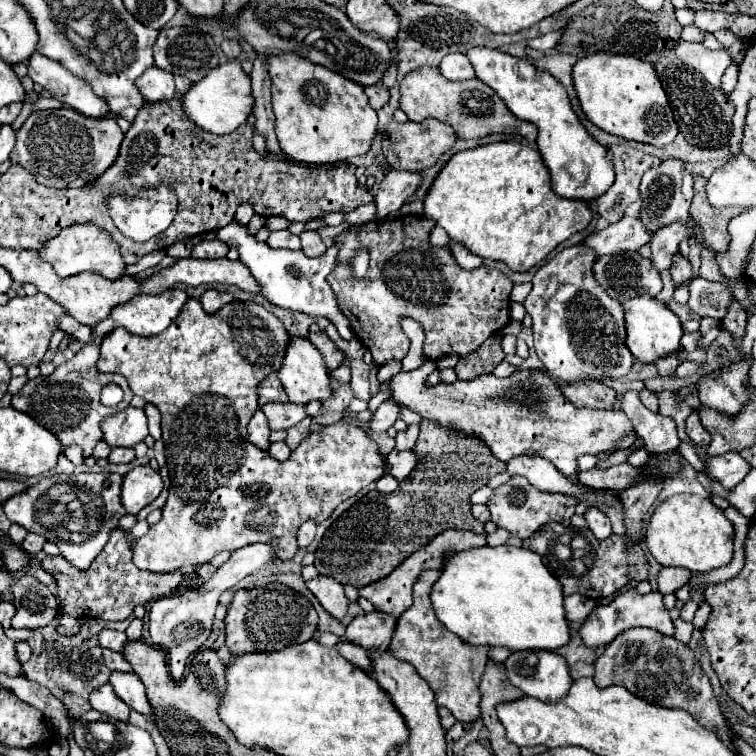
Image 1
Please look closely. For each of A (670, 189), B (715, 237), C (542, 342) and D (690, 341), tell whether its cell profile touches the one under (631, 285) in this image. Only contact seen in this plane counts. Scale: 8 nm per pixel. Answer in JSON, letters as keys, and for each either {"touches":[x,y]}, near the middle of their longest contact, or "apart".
{"A":"apart","B":"apart","C":{"touches":[601,286]},"D":"apart"}

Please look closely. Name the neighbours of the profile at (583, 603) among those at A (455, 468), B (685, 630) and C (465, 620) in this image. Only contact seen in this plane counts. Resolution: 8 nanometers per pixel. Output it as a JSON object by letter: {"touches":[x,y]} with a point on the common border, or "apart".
{"A":"apart","B":"apart","C":{"touches":[564,609]}}

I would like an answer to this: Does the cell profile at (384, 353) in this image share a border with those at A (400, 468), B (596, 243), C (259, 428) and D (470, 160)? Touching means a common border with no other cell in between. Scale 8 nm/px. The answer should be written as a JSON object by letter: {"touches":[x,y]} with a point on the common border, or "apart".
{"A":"apart","B":"apart","C":"apart","D":{"touches":[429,219]}}

